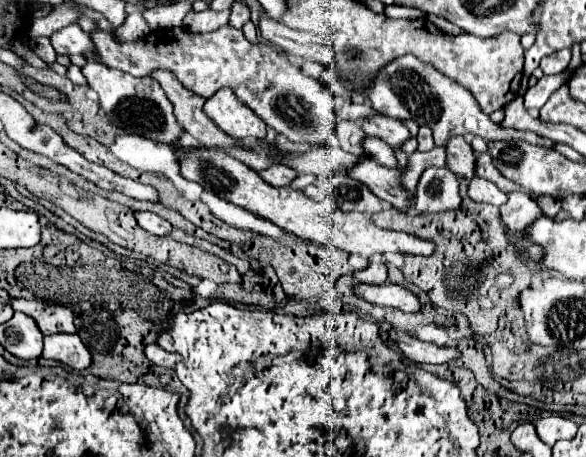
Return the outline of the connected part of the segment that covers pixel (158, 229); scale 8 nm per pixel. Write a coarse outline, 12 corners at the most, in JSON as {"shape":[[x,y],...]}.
{"shape":[[152,212],[136,214],[144,230],[154,236],[172,232],[164,218]]}

